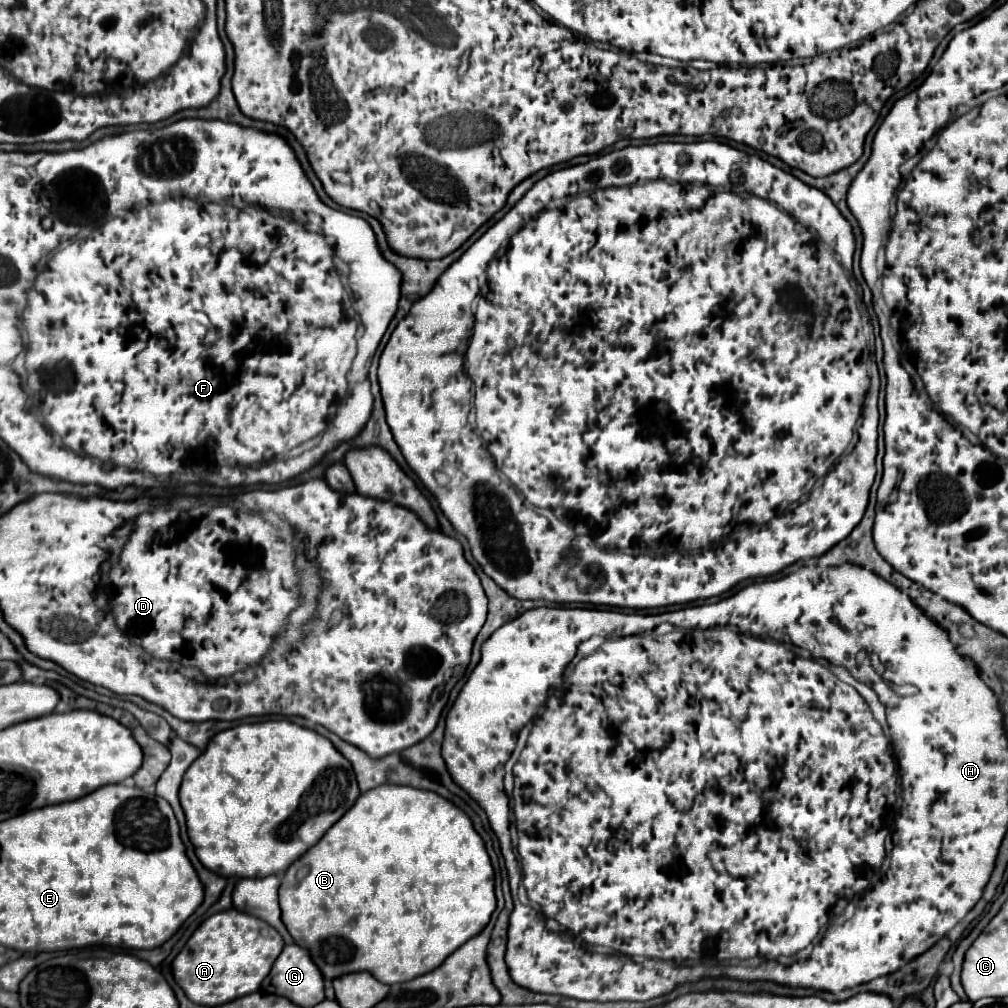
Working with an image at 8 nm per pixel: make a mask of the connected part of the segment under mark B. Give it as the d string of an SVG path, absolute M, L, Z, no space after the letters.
M381 785L377 789L361 793L355 805L323 835L323 839L285 871L285 877L279 887L279 905L283 913L283 923L287 931L291 933L293 941L309 951L313 963L319 967L319 971L323 973L327 981L339 979L347 973L367 971L385 985L397 985L437 969L455 949L459 949L465 941L481 933L481 929L489 923L491 913L495 911L493 867L485 851L483 839L477 835L469 817L459 807L451 805L449 801L441 799L439 795L431 791L419 791L413 787L397 787L397 785Z

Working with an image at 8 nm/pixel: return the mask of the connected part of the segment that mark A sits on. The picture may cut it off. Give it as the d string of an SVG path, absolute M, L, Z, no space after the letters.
M239 909L219 911L195 929L191 939L173 959L173 977L191 1001L217 1007L257 991L281 949L283 939L269 923L249 913L241 913Z

